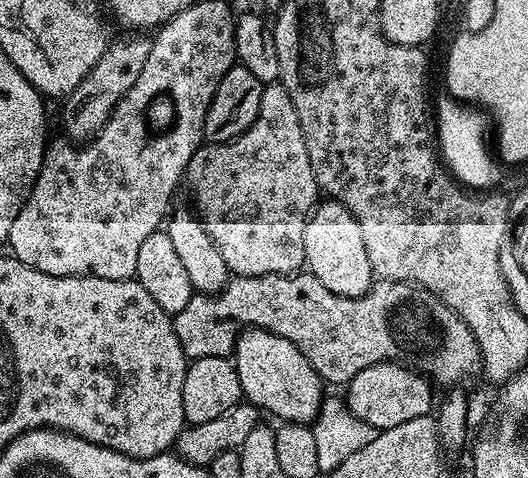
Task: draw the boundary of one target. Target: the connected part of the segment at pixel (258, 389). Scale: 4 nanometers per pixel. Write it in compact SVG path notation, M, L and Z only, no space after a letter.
M245 329L236 340L234 361L241 395L257 410L265 415L273 414L281 423L315 422L326 397L326 386L318 372L314 372L310 360L290 340L282 340L282 336L265 330Z

